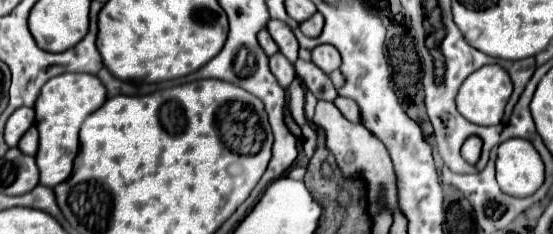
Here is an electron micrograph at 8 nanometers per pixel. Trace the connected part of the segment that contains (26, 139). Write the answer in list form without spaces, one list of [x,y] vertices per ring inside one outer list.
[[[32,126],[32,128],[22,136],[18,148],[20,148],[24,154],[32,154],[32,156],[36,154],[36,150],[38,150],[38,130],[36,130],[36,126]]]

